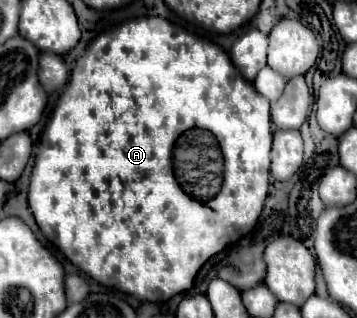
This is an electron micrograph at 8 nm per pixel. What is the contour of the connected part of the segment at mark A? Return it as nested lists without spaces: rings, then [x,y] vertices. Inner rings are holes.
[[[158,16],[126,22],[94,38],[52,112],[32,170],[28,204],[42,234],[90,278],[144,302],[164,302],[186,292],[210,256],[256,226],[268,196],[270,102],[250,82],[234,76],[230,56],[214,46],[218,44],[198,40],[194,34],[176,34],[176,28]]]

